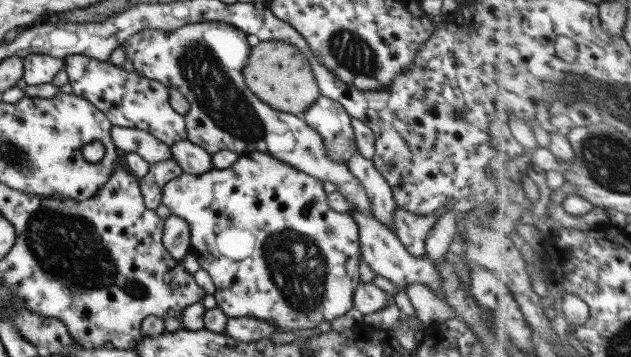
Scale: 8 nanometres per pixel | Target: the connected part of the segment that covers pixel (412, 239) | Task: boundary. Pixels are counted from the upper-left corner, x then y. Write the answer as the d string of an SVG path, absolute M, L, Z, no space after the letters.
M448 204L446 208L440 208L434 214L426 215L419 215L398 207L392 213L392 224L396 228L396 236L414 257L426 257L425 240L428 230L434 226L442 214L453 207L454 204Z

